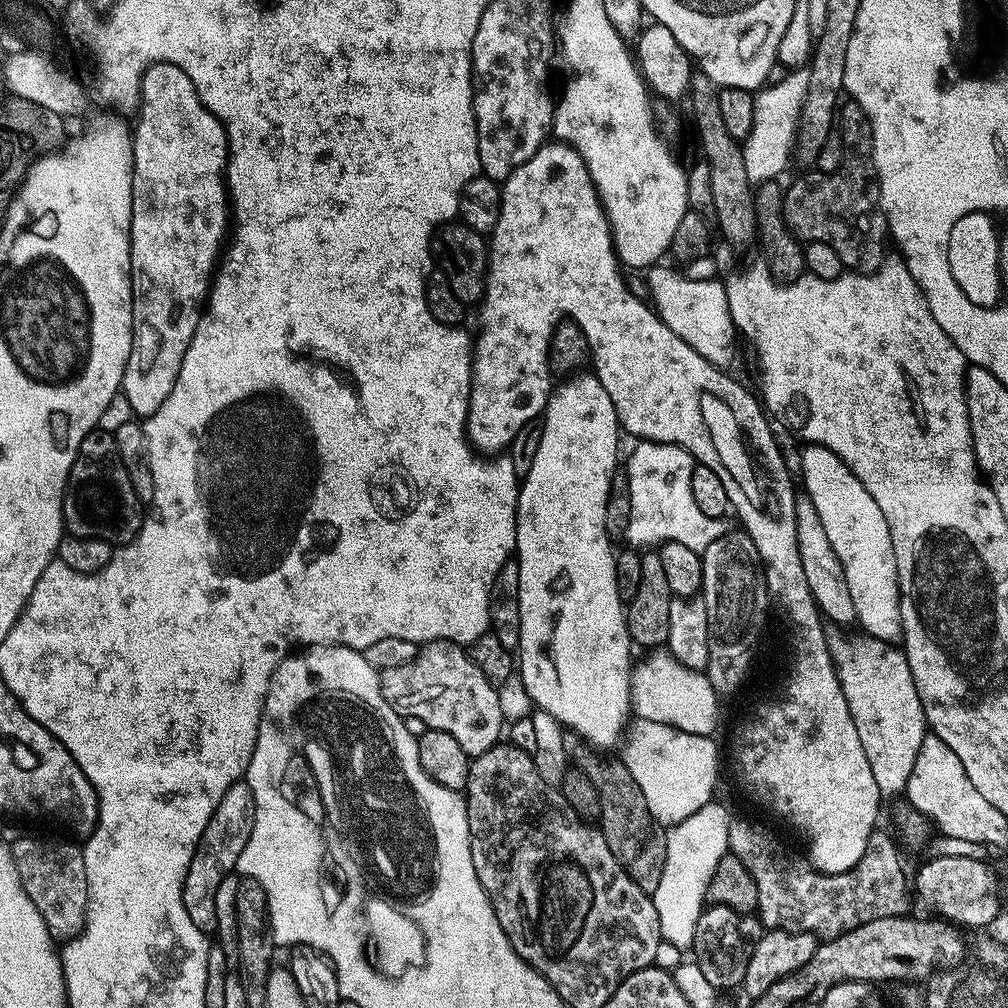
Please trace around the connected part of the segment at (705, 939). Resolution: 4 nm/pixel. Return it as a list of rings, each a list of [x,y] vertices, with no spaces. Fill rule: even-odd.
[[[722,904],[705,907],[698,918],[691,947],[693,961],[699,966],[705,979],[718,992],[743,985],[746,969],[753,957],[754,946],[761,938],[763,924],[751,915],[738,913]]]

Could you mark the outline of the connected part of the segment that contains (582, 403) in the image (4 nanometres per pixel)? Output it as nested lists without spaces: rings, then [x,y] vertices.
[[[578,374],[563,381],[564,384],[549,395],[542,413],[542,442],[538,442],[538,454],[534,454],[534,466],[522,478],[519,485],[520,497],[516,499],[516,551],[514,559],[518,566],[518,602],[520,603],[520,647],[518,649],[518,675],[525,684],[531,703],[537,709],[545,711],[557,720],[569,733],[577,732],[581,741],[587,742],[593,749],[608,748],[616,739],[623,737],[628,716],[632,712],[632,670],[634,645],[632,635],[628,633],[628,617],[625,601],[618,594],[616,581],[616,552],[612,544],[613,537],[606,534],[606,498],[610,494],[612,476],[618,471],[616,455],[620,452],[622,429],[610,394],[594,374]]]

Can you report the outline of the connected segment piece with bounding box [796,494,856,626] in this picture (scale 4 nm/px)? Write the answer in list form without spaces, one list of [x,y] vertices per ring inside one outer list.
[[[806,494],[797,495],[796,498],[796,541],[806,583],[810,585],[810,594],[814,594],[814,602],[820,607],[821,617],[836,624],[855,625],[854,602],[846,586],[846,570],[842,570],[842,562],[838,562],[838,554],[834,554],[834,546],[830,546],[830,538],[826,538],[822,518],[818,518],[818,510],[814,510],[814,502],[810,502]]]

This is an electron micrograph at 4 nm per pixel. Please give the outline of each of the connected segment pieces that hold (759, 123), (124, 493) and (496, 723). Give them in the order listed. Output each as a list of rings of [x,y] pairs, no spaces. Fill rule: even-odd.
[[[807,67],[793,68],[783,74],[777,84],[769,83],[755,93],[753,128],[742,141],[746,178],[752,186],[764,186],[780,178],[776,176],[787,170],[798,148],[800,115],[810,87],[810,74]]]
[[[93,430],[82,438],[80,448],[72,463],[68,475],[68,485],[64,487],[64,526],[73,536],[104,540],[113,546],[123,546],[136,539],[140,527],[144,524],[145,513],[140,512],[142,501],[136,497],[134,486],[126,474],[126,466],[122,466],[122,458],[118,454],[118,446],[113,433]]]
[[[435,640],[423,645],[417,651],[416,657],[410,662],[406,662],[406,666],[394,666],[394,670],[380,673],[380,689],[382,698],[386,698],[388,705],[399,716],[414,715],[422,718],[426,728],[446,730],[446,734],[452,735],[458,741],[458,746],[462,746],[462,750],[466,750],[469,758],[486,754],[486,750],[501,743],[500,727],[504,728],[506,721],[499,705],[497,685],[489,682],[486,674],[482,674],[482,670],[478,670],[471,655],[459,644],[451,644],[449,640]]]

